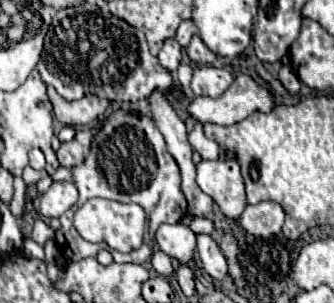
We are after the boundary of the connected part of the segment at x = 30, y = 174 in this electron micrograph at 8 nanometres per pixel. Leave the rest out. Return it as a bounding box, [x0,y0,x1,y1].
[23,167,47,187]

